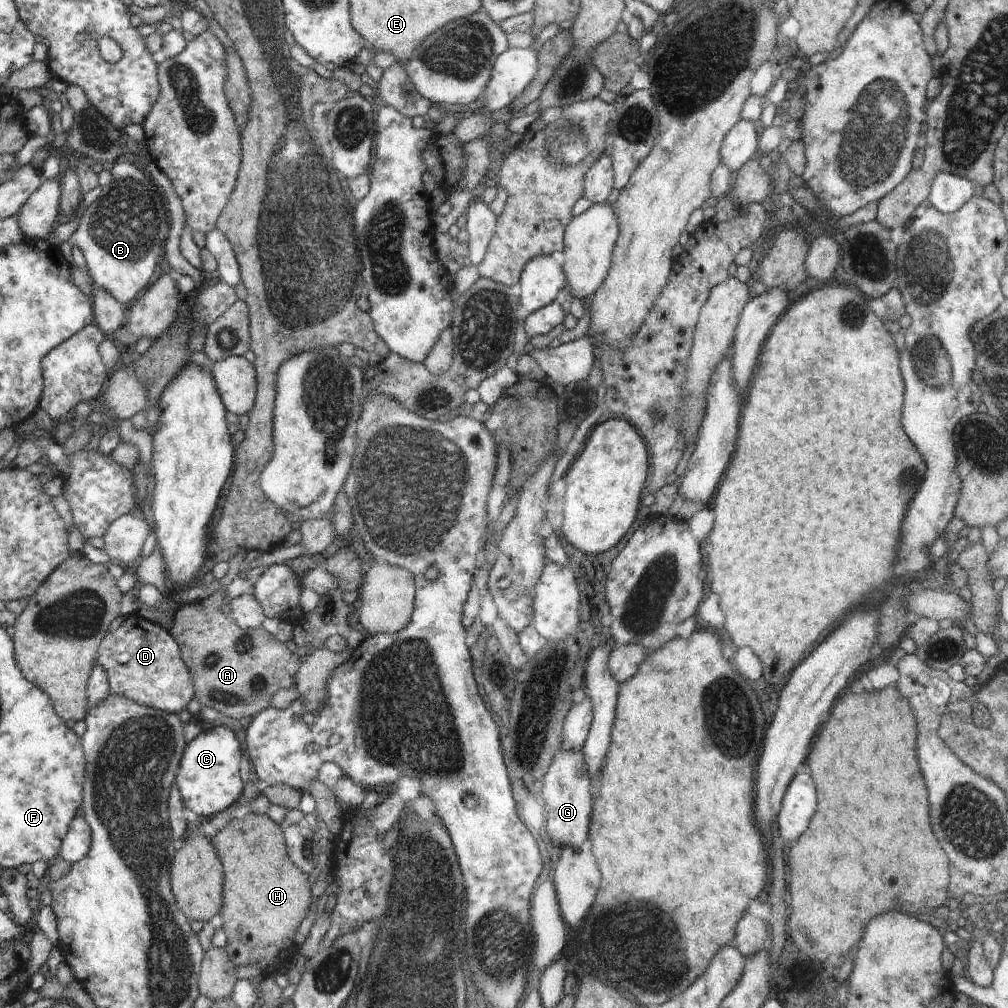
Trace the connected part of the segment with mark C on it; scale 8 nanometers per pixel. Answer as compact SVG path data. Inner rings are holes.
M224 726L201 732L186 745L177 772L175 783L179 788L185 808L198 816L212 816L226 810L233 804L240 803L242 796L242 779L240 779L240 742L236 735Z

